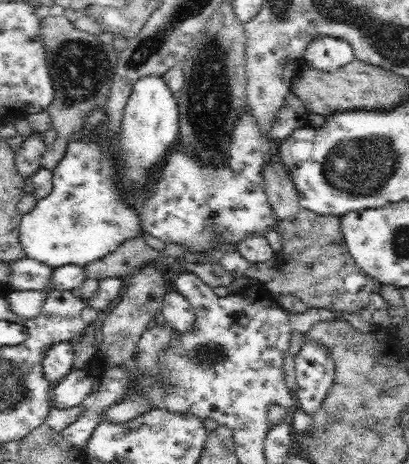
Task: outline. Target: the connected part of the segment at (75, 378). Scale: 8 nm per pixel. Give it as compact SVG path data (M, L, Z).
M87 368L74 369L51 388L51 401L55 407L62 409L81 405L82 401L92 392L93 376L87 374Z

